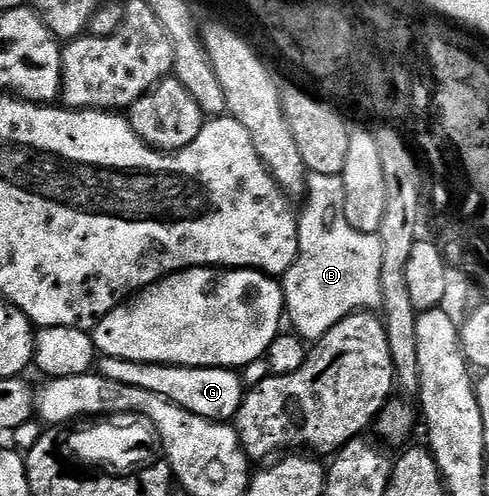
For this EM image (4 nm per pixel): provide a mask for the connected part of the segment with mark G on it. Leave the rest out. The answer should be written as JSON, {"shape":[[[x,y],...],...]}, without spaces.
{"shape":[[[101,357],[98,372],[104,378],[118,380],[118,384],[130,384],[130,388],[146,388],[166,401],[173,402],[194,416],[209,418],[211,422],[227,423],[235,419],[246,387],[241,375],[226,366],[168,366],[164,362],[131,362],[121,358]]]}

